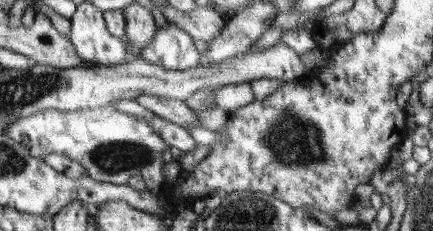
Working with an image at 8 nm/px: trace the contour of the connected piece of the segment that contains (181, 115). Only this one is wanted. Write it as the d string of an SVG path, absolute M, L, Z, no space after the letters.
M143 95L143 97L137 97L136 103L145 109L149 109L156 116L168 119L185 129L188 125L201 125L197 120L199 116L196 116L193 109L189 108L183 100Z

